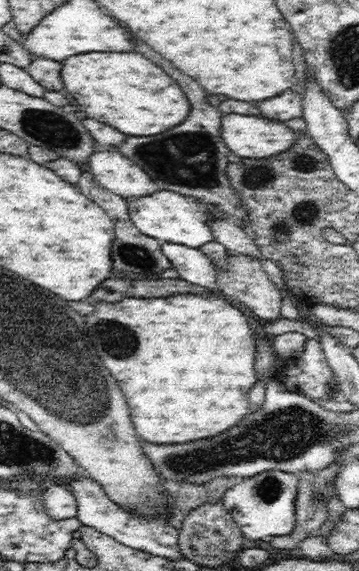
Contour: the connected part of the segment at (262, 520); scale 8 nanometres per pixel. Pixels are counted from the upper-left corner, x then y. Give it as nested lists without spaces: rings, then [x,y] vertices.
[[[265,470],[261,474],[243,478],[225,492],[223,505],[239,525],[244,538],[266,540],[270,536],[289,534],[295,528],[295,498],[299,479],[291,472]]]

